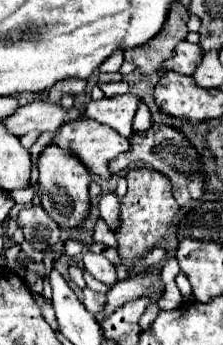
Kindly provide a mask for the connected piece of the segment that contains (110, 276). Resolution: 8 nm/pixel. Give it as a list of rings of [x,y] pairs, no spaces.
[[[90,251],[84,253],[84,267],[86,267],[86,271],[92,273],[92,277],[96,277],[98,281],[102,281],[106,285],[114,285],[118,281],[114,265],[102,255],[96,255]]]

